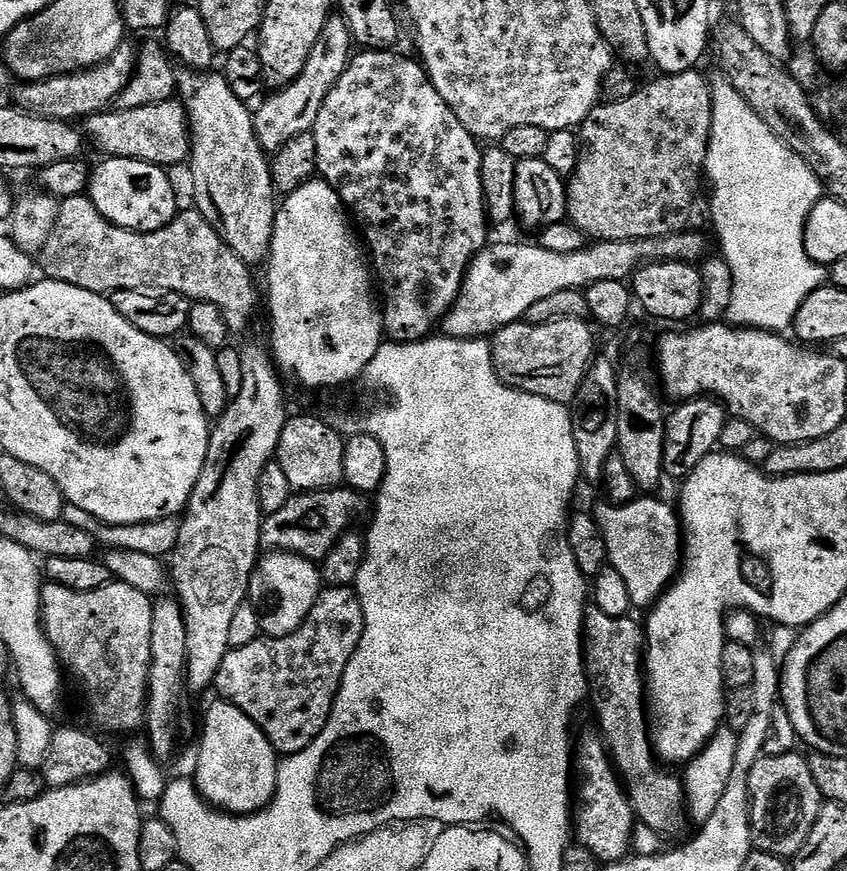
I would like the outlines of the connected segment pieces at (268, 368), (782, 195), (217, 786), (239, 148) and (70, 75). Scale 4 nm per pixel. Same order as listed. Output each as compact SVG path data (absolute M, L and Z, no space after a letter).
M248 344L241 350L240 389L237 392L235 389L228 408L211 429L206 462L202 466L202 474L194 486L192 497L188 499L188 507L182 513L181 532L178 534L175 551L170 556L170 580L173 585L176 583L175 595L178 597L186 628L186 684L196 692L204 692L215 685L218 666L222 666L222 658L226 658L228 653L234 613L238 611L240 604L249 599L249 584L262 552L260 475L268 463L273 463L284 424L290 419L290 412L284 409L284 392L280 389L276 372L278 373L277 365L265 345L263 348L260 344Z
M724 78L712 84L712 133L704 171L707 183L708 180L712 183L712 224L724 251L722 258L732 271L732 301L727 319L733 325L762 328L765 332L783 333L791 329L807 296L826 284L825 269L808 257L804 245L808 215L822 197L820 179L798 153L790 150L790 146L779 140L774 130L750 110L746 98Z
M217 699L204 716L194 783L213 809L233 816L251 816L268 806L276 793L278 753L264 731L238 706Z
M184 70L176 77L178 99L188 113L192 138L194 208L214 225L220 239L228 243L238 259L249 266L263 265L272 246L272 227L278 207L278 195L272 185L274 172L256 137L249 105L230 90L223 75L208 75L212 74L204 70Z
M121 44L120 49L106 62L86 68L83 72L66 72L63 76L17 83L10 92L11 103L20 111L29 112L32 116L69 122L80 122L111 109L118 94L122 94L124 87L132 81L132 73L136 71L138 52L135 47L131 48L130 44Z

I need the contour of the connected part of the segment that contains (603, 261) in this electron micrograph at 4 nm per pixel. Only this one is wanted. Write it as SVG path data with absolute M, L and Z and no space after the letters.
M692 231L641 240L592 242L576 253L568 254L552 252L540 244L491 243L472 260L464 276L459 299L441 321L441 333L455 340L486 338L505 326L521 321L534 303L560 291L587 290L594 283L611 280L628 282L632 273L643 264L660 264L663 260L696 264L705 259L704 240Z

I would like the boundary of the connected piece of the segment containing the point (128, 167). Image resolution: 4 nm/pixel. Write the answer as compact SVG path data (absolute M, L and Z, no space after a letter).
M116 156L101 160L100 169L90 176L94 185L90 199L108 221L132 232L156 232L176 219L176 188L161 165Z

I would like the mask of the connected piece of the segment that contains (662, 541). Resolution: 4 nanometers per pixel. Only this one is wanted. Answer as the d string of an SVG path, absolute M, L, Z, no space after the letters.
M640 496L628 504L614 505L609 501L592 508L606 548L609 567L625 579L635 609L649 609L675 581L682 564L683 527L677 509L654 496Z

